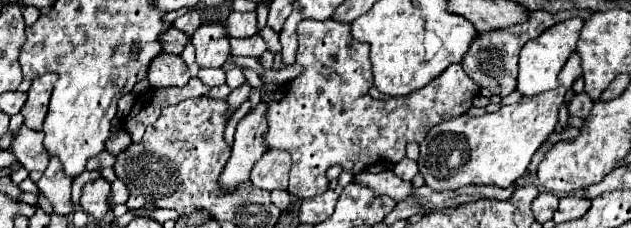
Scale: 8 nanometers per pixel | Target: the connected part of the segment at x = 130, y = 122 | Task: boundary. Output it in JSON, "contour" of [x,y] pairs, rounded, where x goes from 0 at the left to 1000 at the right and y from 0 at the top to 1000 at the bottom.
{"contour":[[[303,342],[296,360],[293,386],[255,386],[255,395],[236,395],[233,412],[227,412],[211,482],[204,491],[204,509],[198,518],[198,561],[208,588],[211,623],[223,623],[227,579],[236,544],[242,544],[249,526],[249,491],[255,491],[261,465],[268,456],[284,456],[296,430],[309,430],[309,421],[325,421],[331,412],[331,377],[319,368],[312,342]]]}

